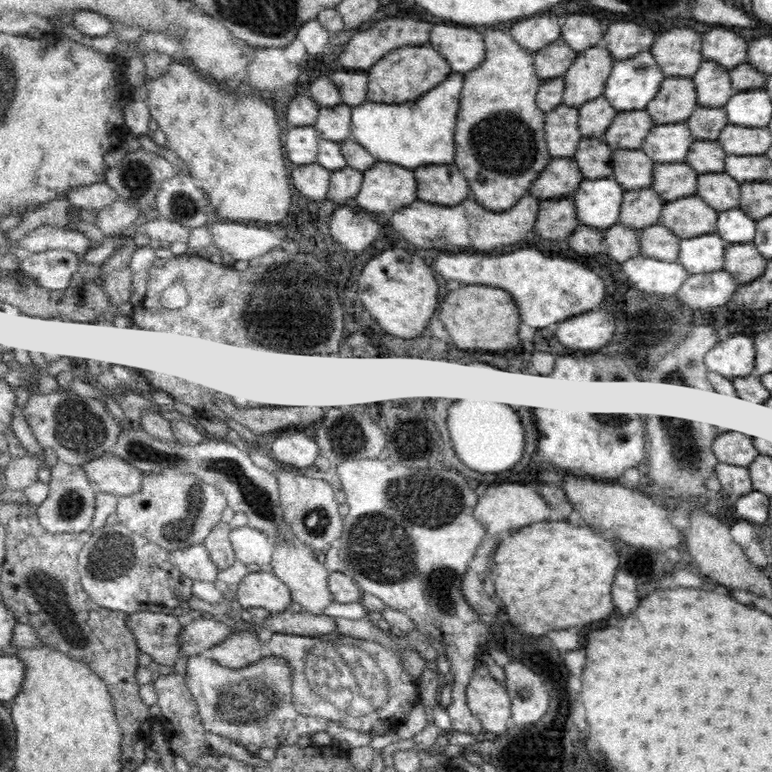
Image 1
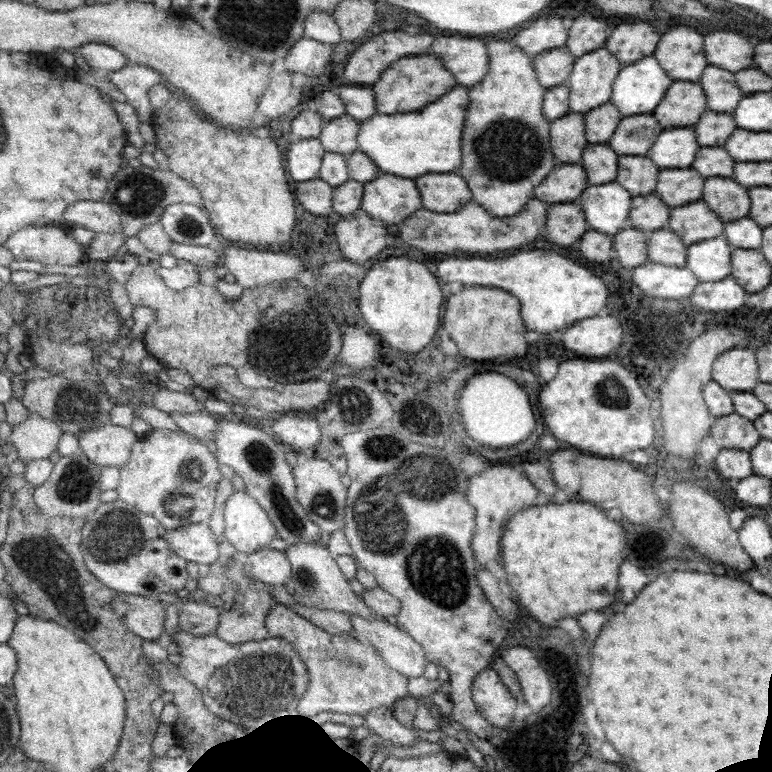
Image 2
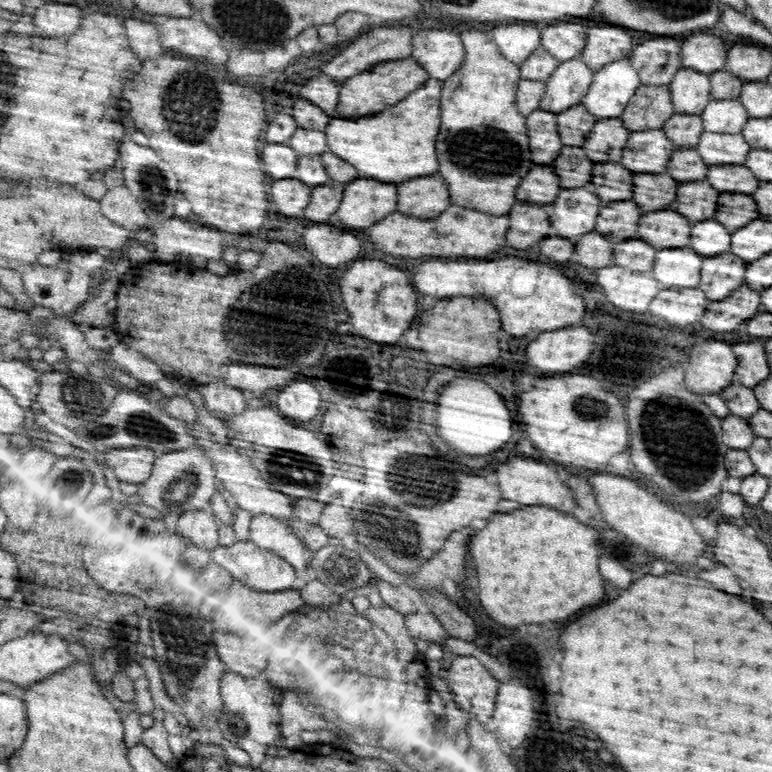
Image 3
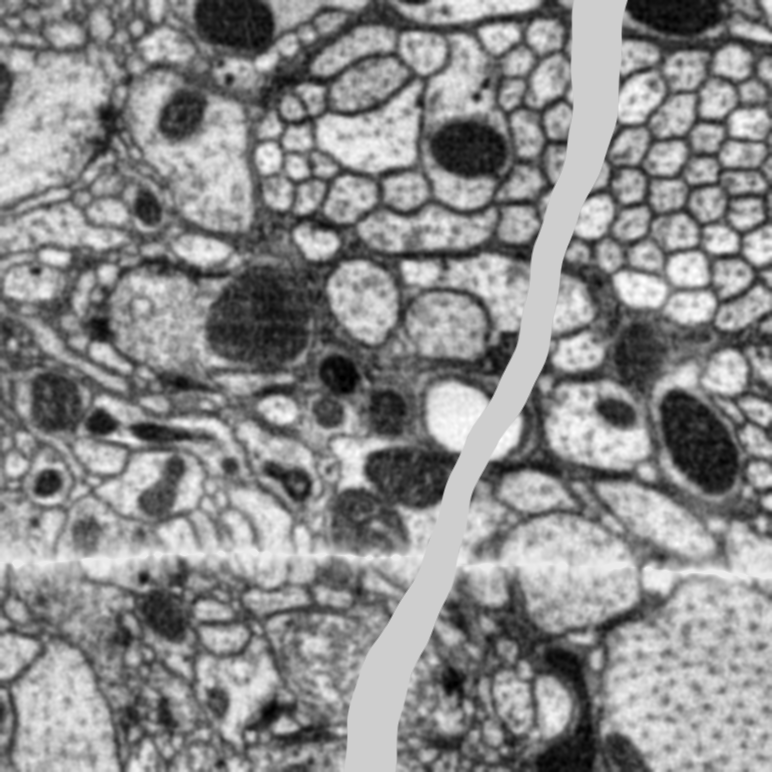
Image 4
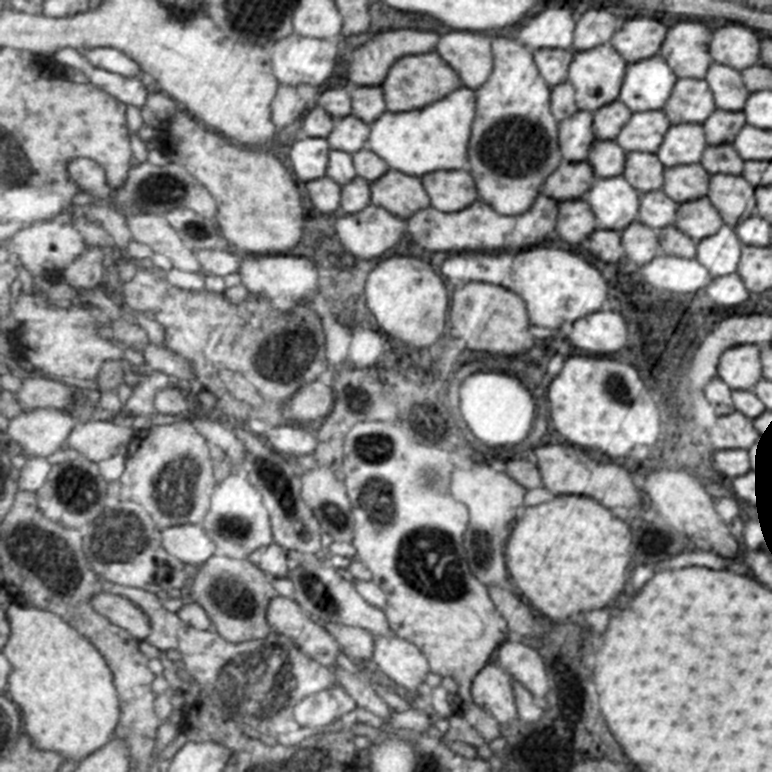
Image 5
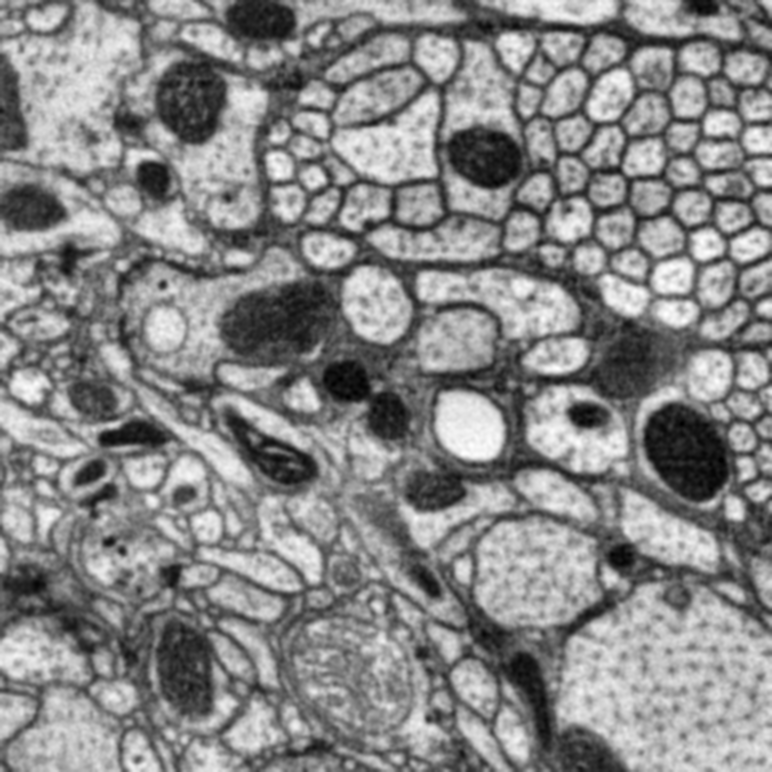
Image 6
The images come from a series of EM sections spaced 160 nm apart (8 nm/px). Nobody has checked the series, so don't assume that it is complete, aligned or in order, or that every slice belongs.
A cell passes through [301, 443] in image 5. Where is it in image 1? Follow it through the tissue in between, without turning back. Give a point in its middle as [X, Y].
[300, 449]

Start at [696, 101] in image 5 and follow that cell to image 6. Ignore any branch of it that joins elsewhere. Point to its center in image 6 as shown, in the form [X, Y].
[649, 115]

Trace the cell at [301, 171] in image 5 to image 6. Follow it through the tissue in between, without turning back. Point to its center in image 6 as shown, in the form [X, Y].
[281, 166]

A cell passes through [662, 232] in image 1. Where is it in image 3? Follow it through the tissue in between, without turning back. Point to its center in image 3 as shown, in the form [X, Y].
[635, 256]

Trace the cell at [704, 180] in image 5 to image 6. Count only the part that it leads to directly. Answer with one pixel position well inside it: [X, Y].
[649, 198]

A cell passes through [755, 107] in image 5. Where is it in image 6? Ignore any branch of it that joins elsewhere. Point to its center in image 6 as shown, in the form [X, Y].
[718, 123]

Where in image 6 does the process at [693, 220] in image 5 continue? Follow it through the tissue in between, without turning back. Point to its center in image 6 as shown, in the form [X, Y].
[662, 237]

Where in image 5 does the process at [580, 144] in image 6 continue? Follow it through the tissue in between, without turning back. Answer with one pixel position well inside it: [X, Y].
[609, 121]

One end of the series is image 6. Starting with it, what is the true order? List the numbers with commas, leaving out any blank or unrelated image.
6, 3, 4, 1, 2, 5

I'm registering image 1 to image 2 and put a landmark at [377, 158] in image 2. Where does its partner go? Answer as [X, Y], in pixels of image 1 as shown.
[379, 145]

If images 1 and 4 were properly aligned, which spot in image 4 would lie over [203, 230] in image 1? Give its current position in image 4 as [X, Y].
[176, 243]

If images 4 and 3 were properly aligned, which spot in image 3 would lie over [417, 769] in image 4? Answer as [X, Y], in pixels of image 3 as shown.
[391, 765]

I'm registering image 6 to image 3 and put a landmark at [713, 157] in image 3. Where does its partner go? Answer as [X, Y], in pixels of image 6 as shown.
[719, 161]

